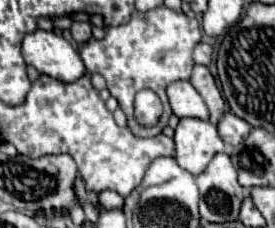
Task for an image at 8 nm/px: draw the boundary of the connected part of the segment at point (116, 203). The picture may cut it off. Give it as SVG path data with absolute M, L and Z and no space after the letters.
M102 191L100 203L104 205L104 209L120 209L124 203L124 197L116 195L116 191Z

